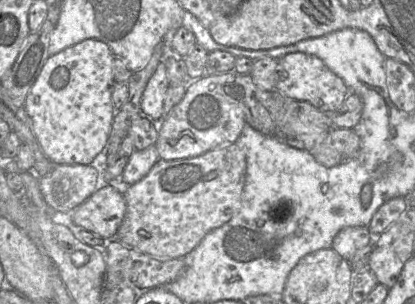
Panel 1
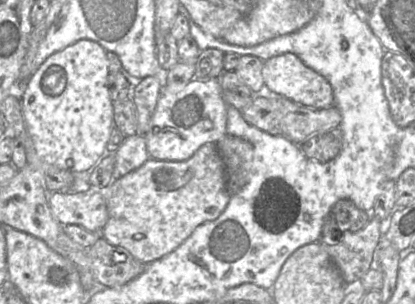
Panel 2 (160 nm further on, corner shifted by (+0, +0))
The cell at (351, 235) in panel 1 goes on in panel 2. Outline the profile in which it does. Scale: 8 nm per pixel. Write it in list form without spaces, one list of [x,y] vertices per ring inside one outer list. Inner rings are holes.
[[[349,199],[338,200],[324,219],[321,230],[321,241],[334,245],[346,231],[357,232],[364,228],[369,221],[369,214],[360,210]]]

